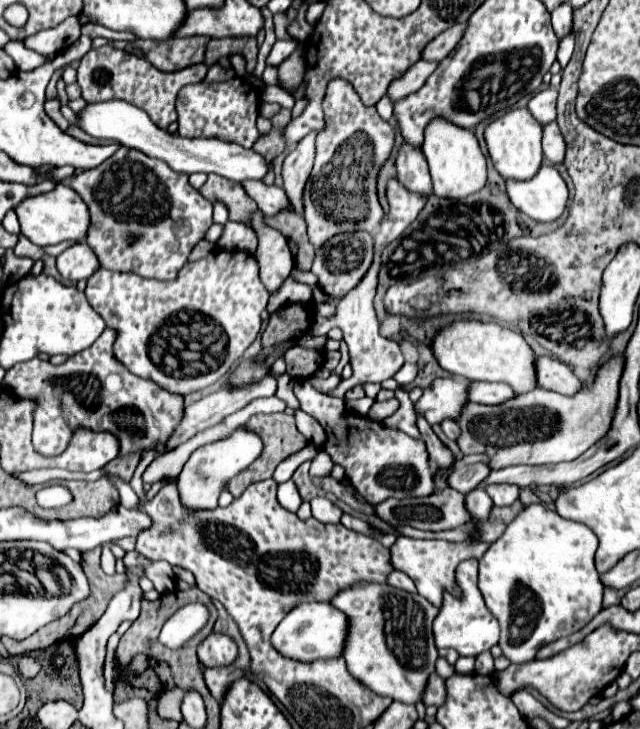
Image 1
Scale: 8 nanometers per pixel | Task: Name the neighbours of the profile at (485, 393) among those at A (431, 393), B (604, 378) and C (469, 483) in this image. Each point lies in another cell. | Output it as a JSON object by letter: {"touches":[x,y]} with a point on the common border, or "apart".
{"A":{"touches":[466,391]},"B":{"touches":[491,404]},"C":"apart"}

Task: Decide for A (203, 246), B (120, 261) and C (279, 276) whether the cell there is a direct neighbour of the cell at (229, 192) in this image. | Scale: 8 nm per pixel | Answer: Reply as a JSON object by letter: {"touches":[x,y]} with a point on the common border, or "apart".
{"A":"apart","B":{"touches":[204,197]},"C":{"touches":[250,215]}}

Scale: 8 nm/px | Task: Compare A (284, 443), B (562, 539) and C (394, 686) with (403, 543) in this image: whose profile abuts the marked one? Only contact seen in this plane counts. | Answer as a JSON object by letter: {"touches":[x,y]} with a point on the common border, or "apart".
{"A":"apart","B":{"touches":[485,552]},"C":{"touches":[428,600]}}

